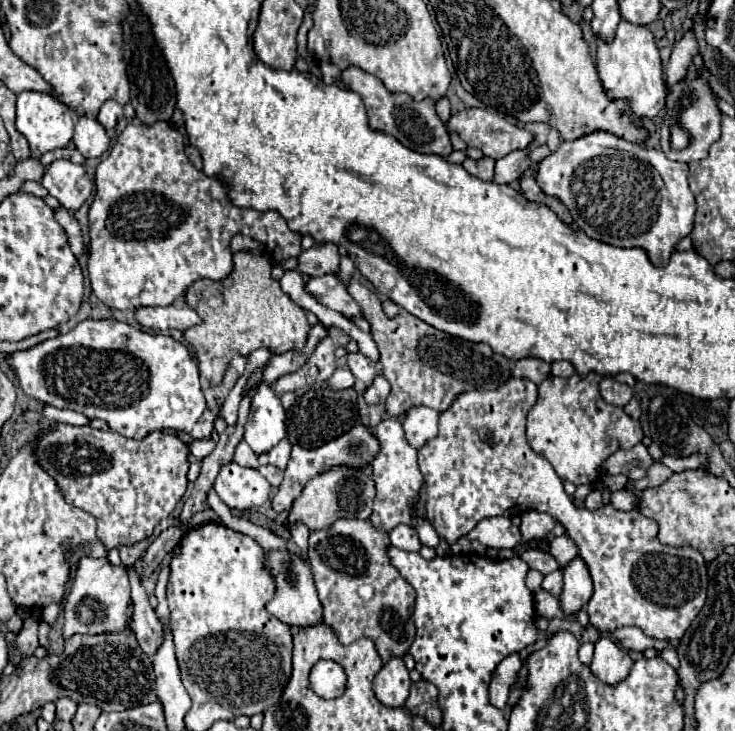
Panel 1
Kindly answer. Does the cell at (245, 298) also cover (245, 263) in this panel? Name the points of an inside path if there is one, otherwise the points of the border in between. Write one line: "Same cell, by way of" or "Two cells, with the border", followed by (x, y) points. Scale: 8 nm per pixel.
Same cell, by way of (243, 280)

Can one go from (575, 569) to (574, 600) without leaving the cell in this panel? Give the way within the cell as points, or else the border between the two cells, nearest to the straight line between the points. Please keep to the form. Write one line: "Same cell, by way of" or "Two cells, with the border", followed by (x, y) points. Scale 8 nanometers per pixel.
Same cell, by way of (573, 589)

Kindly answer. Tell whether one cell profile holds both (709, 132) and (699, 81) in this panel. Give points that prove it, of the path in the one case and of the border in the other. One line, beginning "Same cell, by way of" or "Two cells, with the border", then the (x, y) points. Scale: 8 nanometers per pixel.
Same cell, by way of (715, 126)

